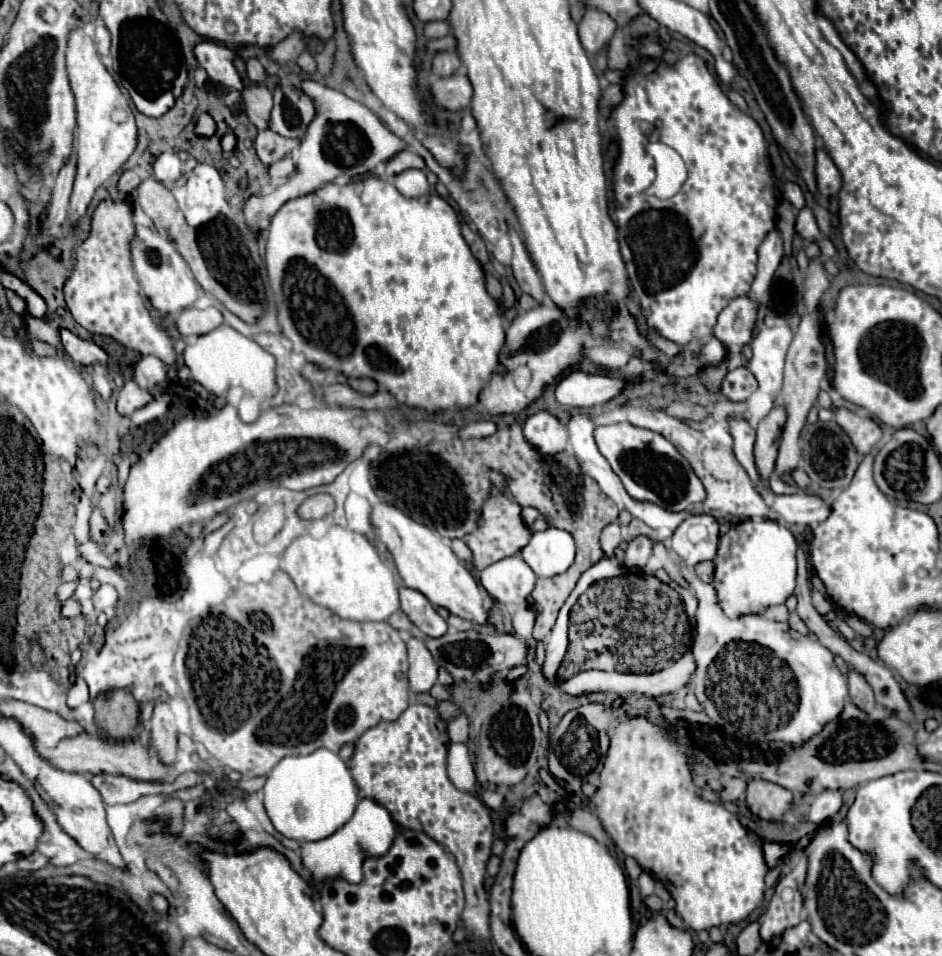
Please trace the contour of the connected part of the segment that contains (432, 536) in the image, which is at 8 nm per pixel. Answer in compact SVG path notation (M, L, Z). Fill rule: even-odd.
M383 501L371 509L371 529L375 533L375 539L391 553L405 587L421 591L433 605L441 605L453 615L469 619L475 625L487 621L487 611L483 609L483 597L475 579L471 577L465 563L443 541L443 537L439 537L429 527L413 521L395 505Z

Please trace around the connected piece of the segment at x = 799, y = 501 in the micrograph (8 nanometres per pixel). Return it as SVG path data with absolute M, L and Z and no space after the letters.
M775 495L775 501L771 509L779 515L785 523L797 523L797 525L813 525L821 523L829 517L831 507L815 497L815 495Z

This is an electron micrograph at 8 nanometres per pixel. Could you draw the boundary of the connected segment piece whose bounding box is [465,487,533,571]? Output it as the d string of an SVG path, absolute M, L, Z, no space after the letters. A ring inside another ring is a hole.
M493 487L481 509L481 523L473 533L465 537L465 543L473 553L475 569L481 571L495 561L521 553L521 549L529 543L531 533L533 533L531 525L527 525L521 517L521 505L515 503L509 495L505 495L505 491L501 491L499 487Z

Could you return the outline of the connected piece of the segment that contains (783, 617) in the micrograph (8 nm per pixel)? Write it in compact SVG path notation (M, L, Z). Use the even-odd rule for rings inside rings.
M773 605L773 607L765 609L765 613L761 613L761 617L771 619L771 621L787 621L789 613L787 613L785 605Z

